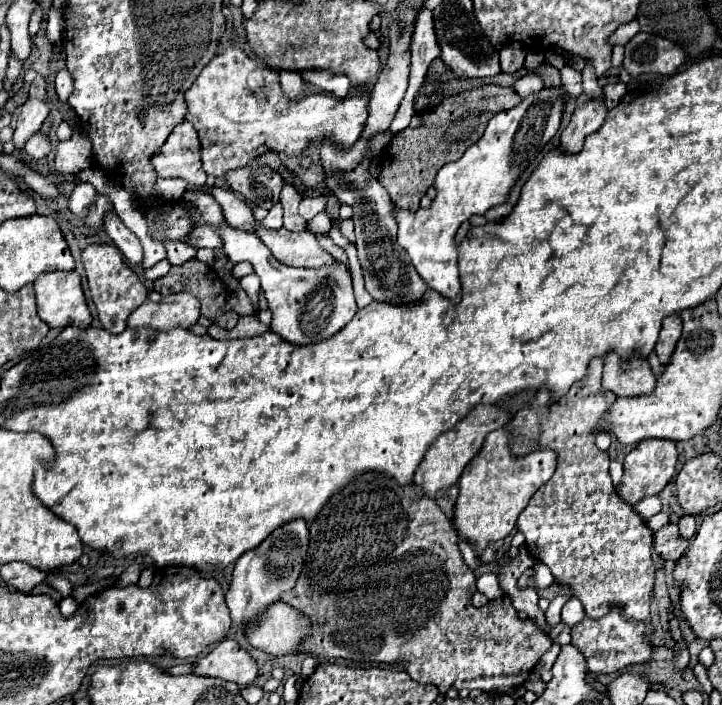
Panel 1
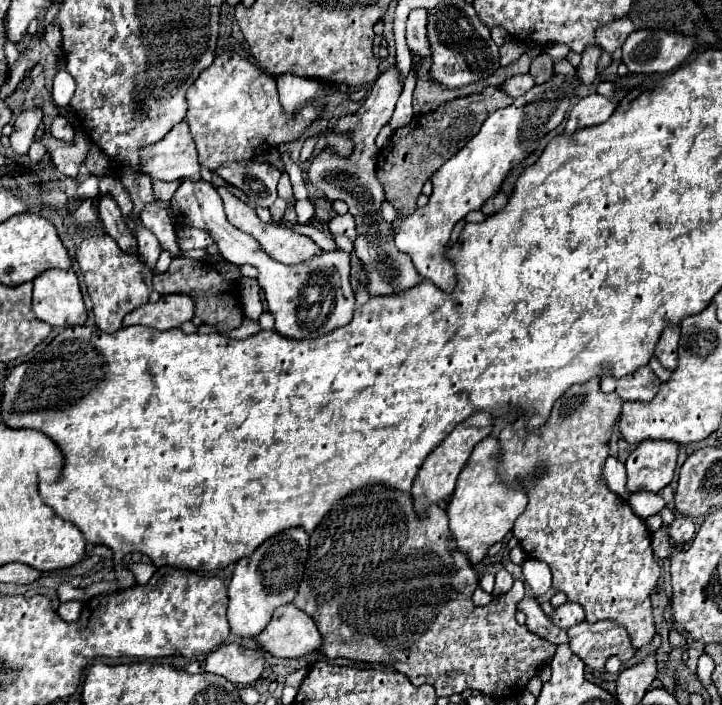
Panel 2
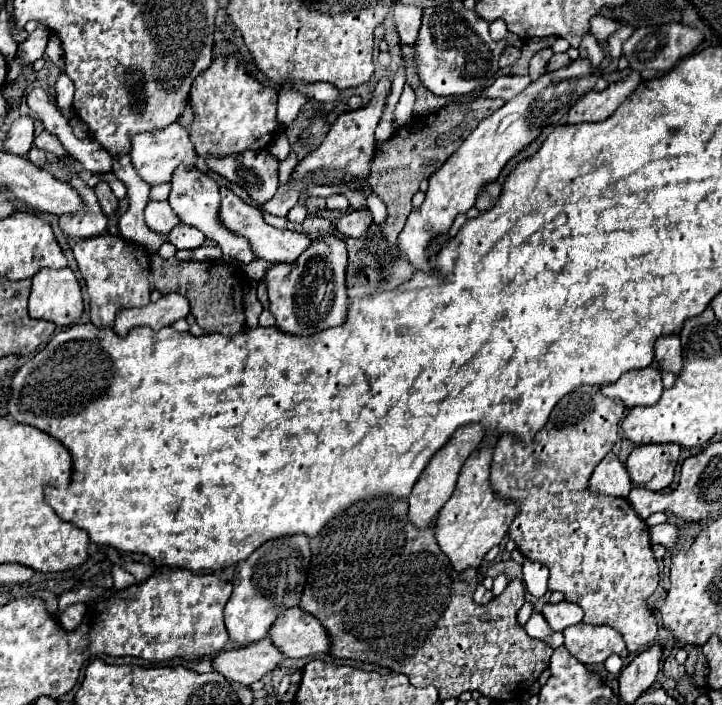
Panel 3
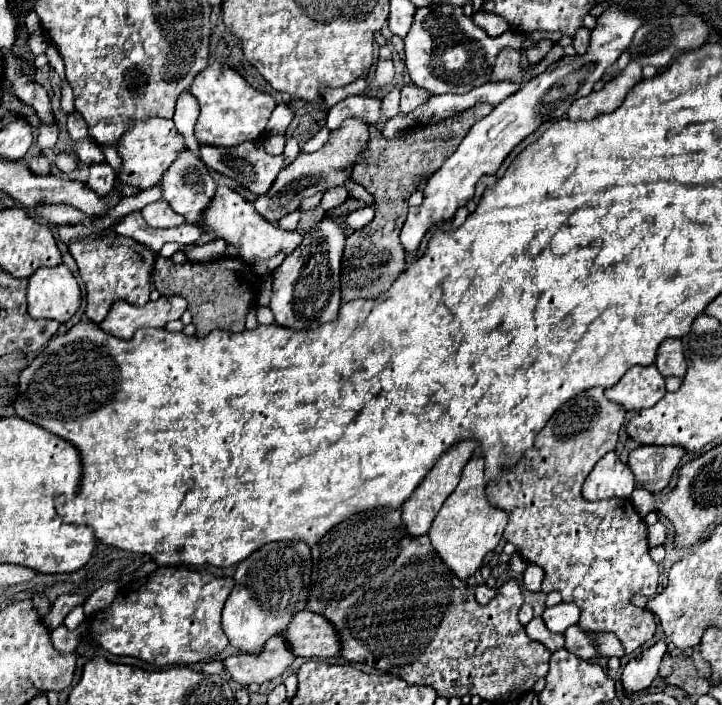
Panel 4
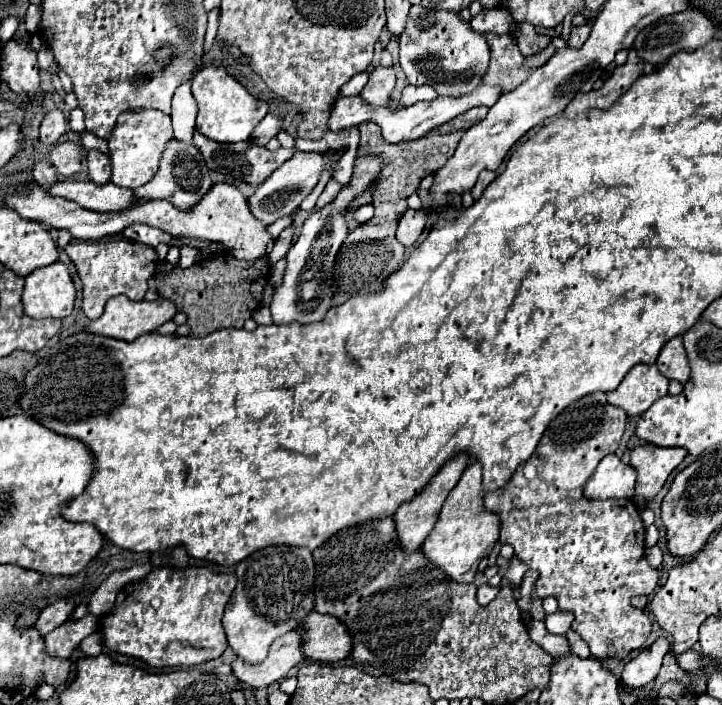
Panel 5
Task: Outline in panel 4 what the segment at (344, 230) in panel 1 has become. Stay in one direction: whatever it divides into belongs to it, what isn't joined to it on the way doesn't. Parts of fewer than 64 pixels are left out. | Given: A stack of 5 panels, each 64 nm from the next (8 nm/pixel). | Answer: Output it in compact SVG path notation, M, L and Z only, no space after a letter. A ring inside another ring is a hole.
M364 206L364 208L354 210L354 212L348 214L345 225L354 231L360 230L360 228L364 228L372 218L374 218L374 208L372 208L372 206Z

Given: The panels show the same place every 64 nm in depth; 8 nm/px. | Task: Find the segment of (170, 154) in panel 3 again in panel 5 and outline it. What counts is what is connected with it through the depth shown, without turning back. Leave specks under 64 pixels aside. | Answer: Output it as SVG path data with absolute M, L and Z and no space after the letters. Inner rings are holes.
M146 108L142 112L122 112L122 116L118 116L118 124L114 126L114 132L108 138L112 182L116 186L132 188L132 190L146 184L158 170L160 154L170 138L172 138L172 124L168 114Z

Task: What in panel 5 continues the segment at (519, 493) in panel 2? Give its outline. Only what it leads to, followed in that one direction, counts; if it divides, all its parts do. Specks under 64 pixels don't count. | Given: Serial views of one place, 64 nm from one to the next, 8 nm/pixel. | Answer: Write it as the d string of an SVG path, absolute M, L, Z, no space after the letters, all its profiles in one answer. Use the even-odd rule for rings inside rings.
M474 462L464 470L462 478L448 494L444 508L440 512L438 524L434 526L434 530L422 544L422 554L436 568L440 568L450 580L460 582L460 584L468 584L474 580L478 562L492 552L498 540L498 532L500 532L498 516L484 510L482 494L480 494L480 480L482 480L482 466Z

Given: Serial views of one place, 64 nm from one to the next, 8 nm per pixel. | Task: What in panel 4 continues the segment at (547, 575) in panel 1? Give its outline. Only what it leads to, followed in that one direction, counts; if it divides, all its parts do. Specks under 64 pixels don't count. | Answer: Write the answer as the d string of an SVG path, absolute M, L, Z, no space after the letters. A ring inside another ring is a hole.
M528 564L526 572L522 574L522 586L524 586L526 590L530 590L530 592L536 592L536 590L540 590L542 576L544 576L544 574L542 574L542 568Z

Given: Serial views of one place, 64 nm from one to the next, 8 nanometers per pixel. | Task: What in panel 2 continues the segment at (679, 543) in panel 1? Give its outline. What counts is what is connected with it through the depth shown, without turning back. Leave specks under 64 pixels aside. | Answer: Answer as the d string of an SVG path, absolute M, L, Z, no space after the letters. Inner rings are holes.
M664 526L652 534L652 550L654 550L654 554L656 554L660 560L664 560L664 558L670 556L670 542L668 542L666 528L664 528Z

